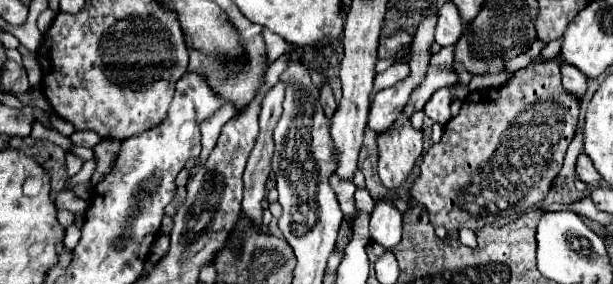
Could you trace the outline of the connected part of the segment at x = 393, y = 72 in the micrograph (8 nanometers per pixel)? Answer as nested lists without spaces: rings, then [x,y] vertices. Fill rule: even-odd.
[[[408,63],[388,67],[384,73],[376,75],[376,79],[374,79],[374,89],[372,89],[372,97],[374,97],[378,91],[382,91],[382,89],[386,89],[386,87],[392,87],[394,83],[402,81],[406,75],[408,75]]]

